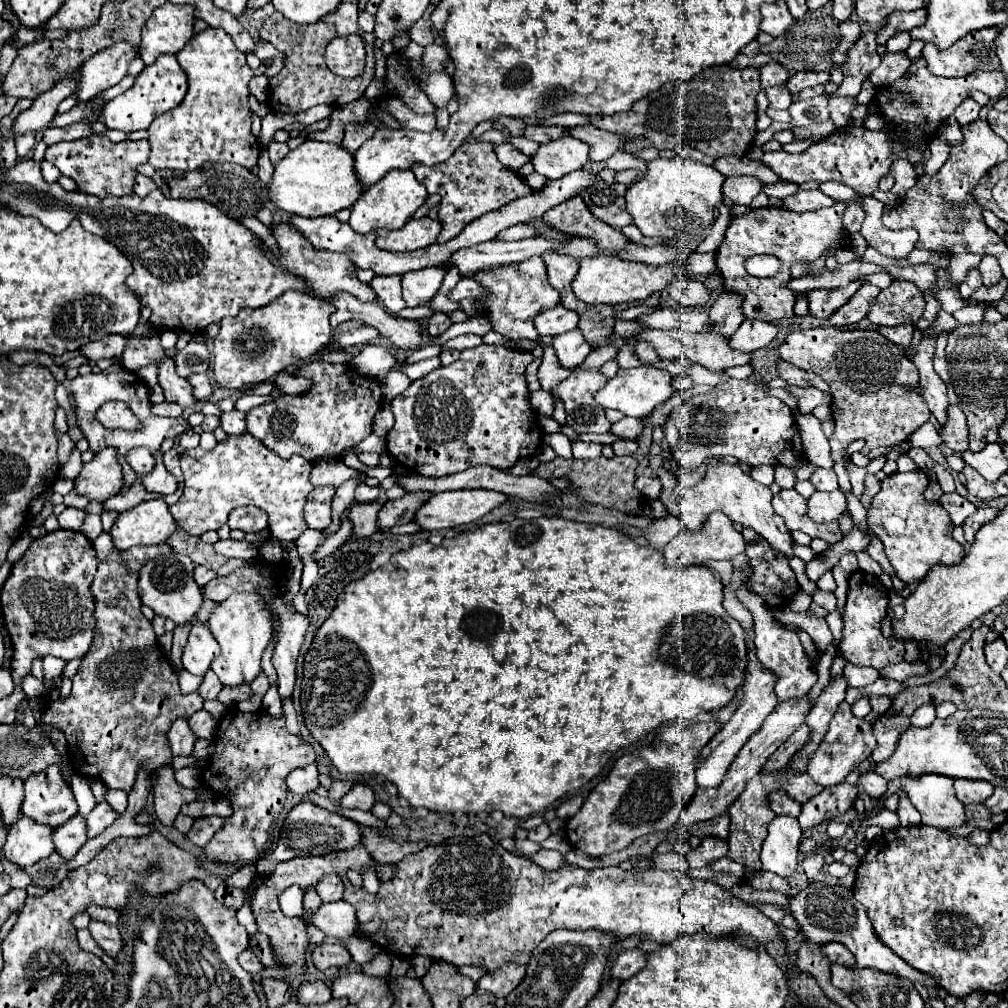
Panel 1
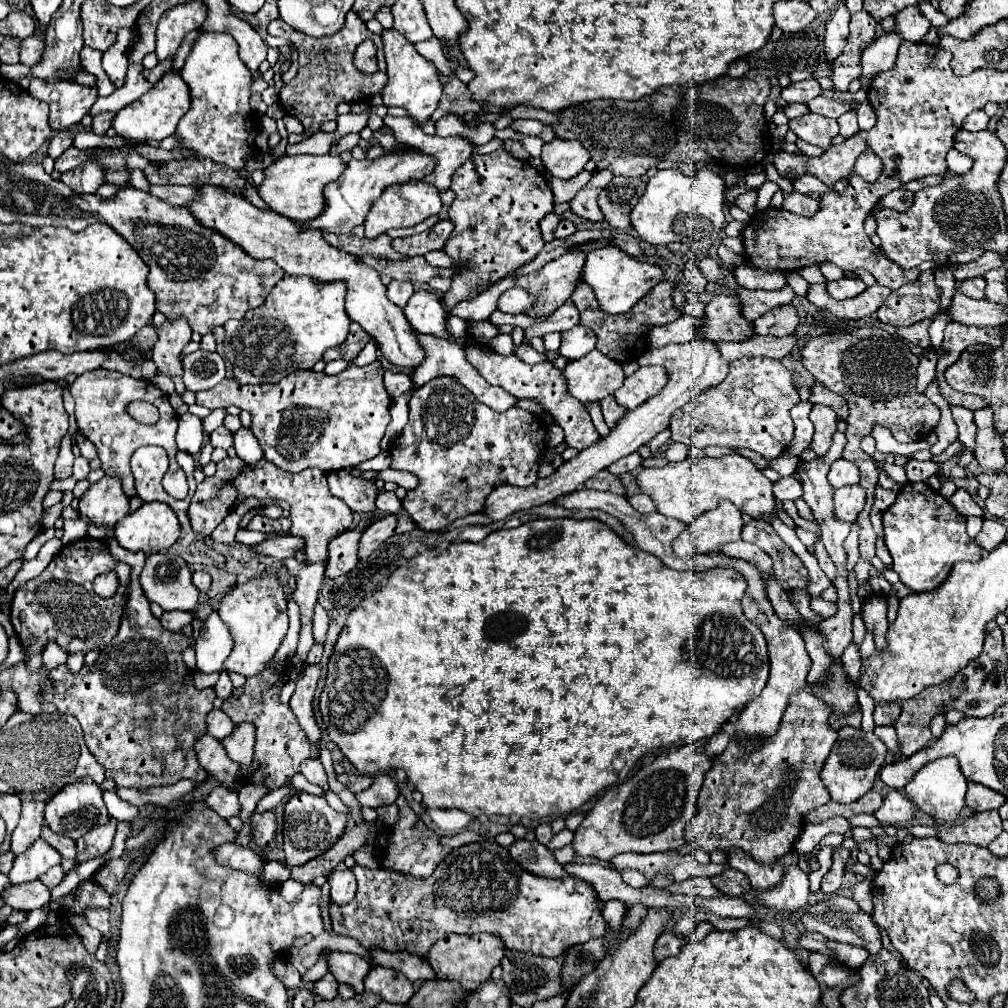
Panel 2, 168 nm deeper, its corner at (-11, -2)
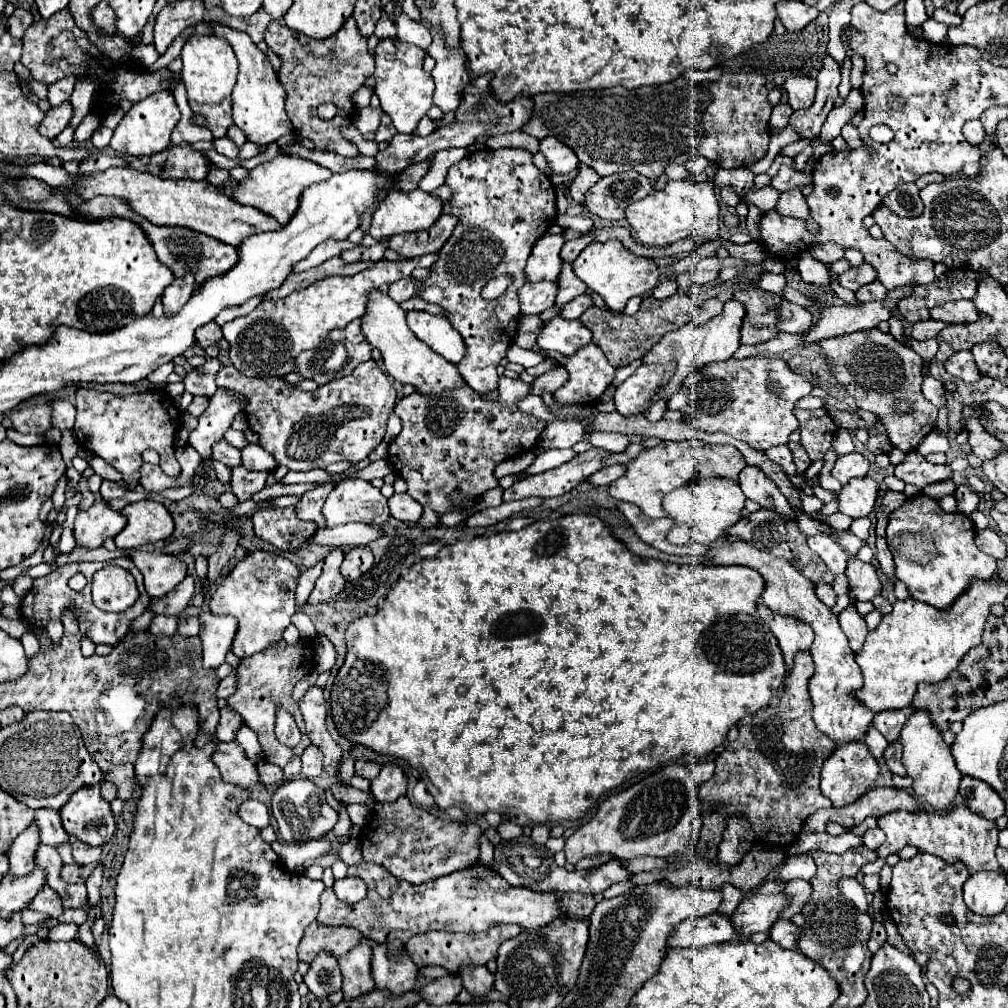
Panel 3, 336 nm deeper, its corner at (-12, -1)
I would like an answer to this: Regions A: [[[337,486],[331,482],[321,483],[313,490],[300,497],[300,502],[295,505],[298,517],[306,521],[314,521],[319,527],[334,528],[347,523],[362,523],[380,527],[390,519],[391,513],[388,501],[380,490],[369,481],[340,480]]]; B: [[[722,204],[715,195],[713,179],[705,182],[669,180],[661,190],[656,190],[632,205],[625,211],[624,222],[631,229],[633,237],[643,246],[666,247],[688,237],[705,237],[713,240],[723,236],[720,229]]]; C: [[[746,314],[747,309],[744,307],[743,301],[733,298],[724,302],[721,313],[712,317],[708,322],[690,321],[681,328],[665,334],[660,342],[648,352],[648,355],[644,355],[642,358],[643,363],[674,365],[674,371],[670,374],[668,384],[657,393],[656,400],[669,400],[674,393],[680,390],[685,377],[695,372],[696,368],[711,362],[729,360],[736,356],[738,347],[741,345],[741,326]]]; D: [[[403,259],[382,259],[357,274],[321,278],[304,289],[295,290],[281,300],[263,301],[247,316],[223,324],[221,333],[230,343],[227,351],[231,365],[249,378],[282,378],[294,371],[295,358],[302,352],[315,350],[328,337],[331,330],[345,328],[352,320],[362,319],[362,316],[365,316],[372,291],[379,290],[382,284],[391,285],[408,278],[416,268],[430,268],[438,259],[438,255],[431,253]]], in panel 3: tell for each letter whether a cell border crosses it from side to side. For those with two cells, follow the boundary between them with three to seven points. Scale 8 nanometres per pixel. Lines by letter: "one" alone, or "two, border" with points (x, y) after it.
A: two, border (335, 486), (329, 492), (321, 507), (325, 526)
B: one
C: one
D: one

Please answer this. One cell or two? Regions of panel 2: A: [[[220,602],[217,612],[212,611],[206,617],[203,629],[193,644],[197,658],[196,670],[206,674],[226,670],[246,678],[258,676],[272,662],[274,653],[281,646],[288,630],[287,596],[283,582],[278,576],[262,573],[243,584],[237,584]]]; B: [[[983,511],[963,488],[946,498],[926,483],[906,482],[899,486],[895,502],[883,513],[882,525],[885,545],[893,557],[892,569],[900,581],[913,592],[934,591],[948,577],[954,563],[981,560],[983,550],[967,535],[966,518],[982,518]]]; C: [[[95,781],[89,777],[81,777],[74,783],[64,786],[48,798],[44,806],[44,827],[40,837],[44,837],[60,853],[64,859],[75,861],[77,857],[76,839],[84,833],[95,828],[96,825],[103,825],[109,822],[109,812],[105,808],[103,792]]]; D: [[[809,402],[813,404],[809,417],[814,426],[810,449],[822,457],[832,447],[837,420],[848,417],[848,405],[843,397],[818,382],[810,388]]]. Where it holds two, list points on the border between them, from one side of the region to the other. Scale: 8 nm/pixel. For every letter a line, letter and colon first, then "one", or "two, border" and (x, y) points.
A: two, border (217, 612), (218, 617), (226, 626), (232, 641), (232, 649), (223, 662), (224, 669)
B: two, border (948, 498), (954, 508), (966, 517)
C: two, border (45, 825), (53, 831), (63, 833), (75, 840)
D: two, border (813, 404), (818, 403), (830, 406), (836, 412), (837, 419)

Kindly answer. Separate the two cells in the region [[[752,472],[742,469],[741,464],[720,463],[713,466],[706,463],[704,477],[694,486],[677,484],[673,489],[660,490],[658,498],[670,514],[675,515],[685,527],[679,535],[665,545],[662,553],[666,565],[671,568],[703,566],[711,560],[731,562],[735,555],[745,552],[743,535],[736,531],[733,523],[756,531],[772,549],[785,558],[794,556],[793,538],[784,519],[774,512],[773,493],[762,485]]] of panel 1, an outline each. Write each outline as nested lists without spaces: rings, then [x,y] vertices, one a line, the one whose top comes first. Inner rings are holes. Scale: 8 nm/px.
[[[706,463],[704,477],[694,486],[685,487],[677,484],[673,489],[660,490],[658,498],[670,514],[675,515],[685,529],[697,530],[703,526],[708,514],[712,511],[722,510],[733,523],[739,523],[743,528],[750,528],[756,531],[768,542],[772,549],[785,558],[794,556],[793,538],[791,531],[787,529],[784,519],[774,512],[772,505],[773,493],[766,485],[762,485],[752,472],[742,469],[741,464],[720,463],[713,466]]]
[[[722,510],[712,511],[700,529],[684,529],[674,539],[663,547],[662,553],[666,565],[671,568],[686,568],[703,566],[704,562],[711,560],[725,560],[731,562],[735,555],[745,552],[746,545],[743,535],[736,531],[733,521]]]

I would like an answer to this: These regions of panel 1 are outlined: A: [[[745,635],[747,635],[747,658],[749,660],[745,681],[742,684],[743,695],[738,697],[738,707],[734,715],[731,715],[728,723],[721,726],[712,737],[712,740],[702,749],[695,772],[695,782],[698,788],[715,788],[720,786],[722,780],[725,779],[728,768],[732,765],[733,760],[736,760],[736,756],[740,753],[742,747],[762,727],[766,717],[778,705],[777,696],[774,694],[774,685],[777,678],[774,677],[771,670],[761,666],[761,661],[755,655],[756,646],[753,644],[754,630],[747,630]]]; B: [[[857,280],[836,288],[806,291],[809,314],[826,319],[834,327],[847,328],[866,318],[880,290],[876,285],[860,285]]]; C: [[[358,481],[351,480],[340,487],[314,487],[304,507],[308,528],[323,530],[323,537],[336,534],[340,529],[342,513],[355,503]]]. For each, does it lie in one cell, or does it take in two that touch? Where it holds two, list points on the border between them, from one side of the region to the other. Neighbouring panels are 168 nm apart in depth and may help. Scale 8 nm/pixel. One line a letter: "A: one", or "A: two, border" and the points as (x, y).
A: one
B: two, border (861, 285), (844, 304), (827, 320)
C: two, border (337, 488), (330, 503), (330, 521), (322, 529)

